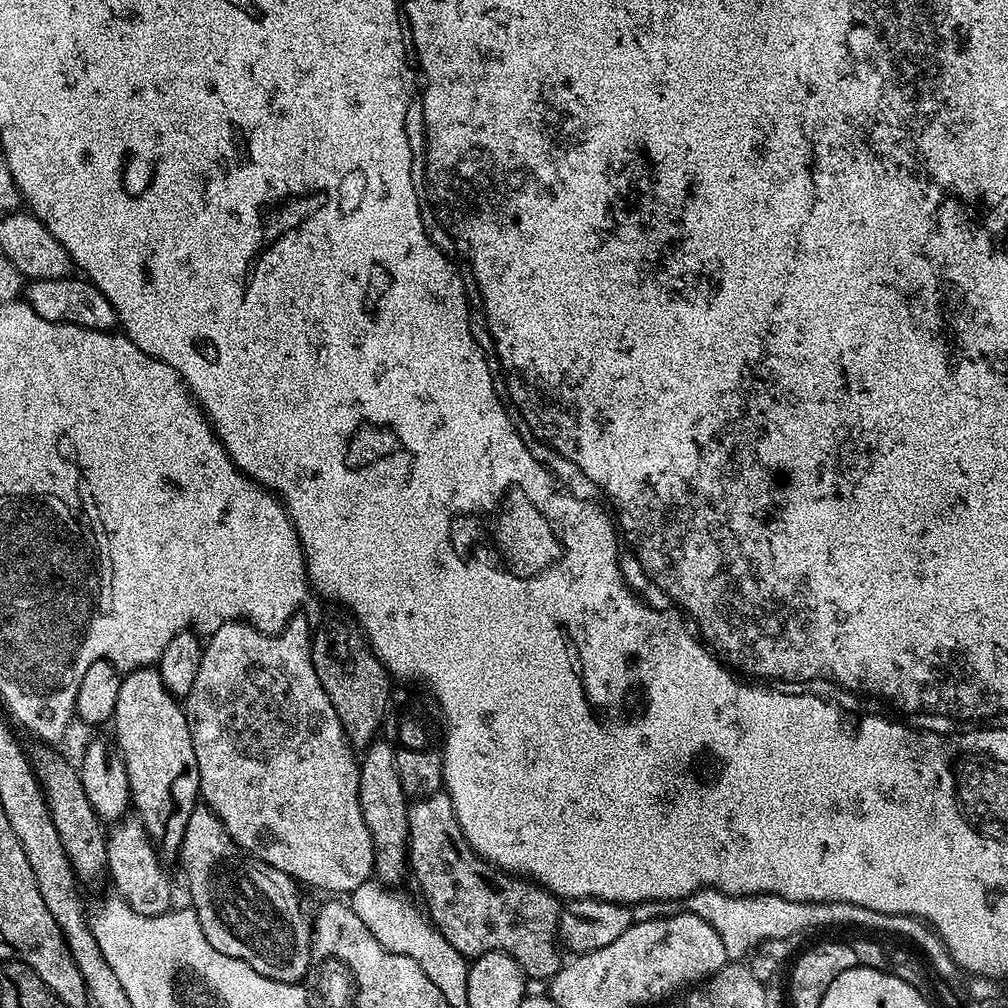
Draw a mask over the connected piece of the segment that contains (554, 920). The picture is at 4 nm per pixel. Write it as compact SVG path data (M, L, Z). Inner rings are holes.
M447 791L421 796L409 803L408 863L414 876L416 872L416 884L424 895L423 907L431 923L440 931L442 938L446 938L446 942L458 950L458 954L475 958L491 952L504 952L518 962L529 981L548 982L558 974L562 963L562 948L558 943L558 933L562 928L561 901L531 879L509 874L480 857L470 842L466 842Z

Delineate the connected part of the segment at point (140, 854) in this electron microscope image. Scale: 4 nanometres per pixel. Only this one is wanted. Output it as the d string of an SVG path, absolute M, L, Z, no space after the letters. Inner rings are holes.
M129 814L107 833L108 866L107 875L112 875L112 884L117 888L119 899L125 900L134 914L157 916L169 911L172 904L172 884L168 872L160 865L161 853L148 835L140 817Z

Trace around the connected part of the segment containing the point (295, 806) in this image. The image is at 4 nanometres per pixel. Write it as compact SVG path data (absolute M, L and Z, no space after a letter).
M304 614L293 616L292 621L278 634L259 632L247 622L223 624L217 632L211 633L204 644L202 666L198 666L198 678L194 678L194 686L186 698L186 711L194 742L194 758L198 758L200 794L203 803L212 809L222 822L222 826L226 826L230 838L238 842L243 852L248 852L254 858L274 866L274 870L282 870L282 874L292 877L301 885L309 884L312 888L321 888L322 891L328 892L324 894L351 894L354 890L358 890L358 886L373 879L374 846L370 830L366 830L366 822L362 818L362 806L358 802L360 777L358 756L353 745L344 737L344 731L338 722L338 714L334 706L330 706L330 698L326 698L322 682L318 682L318 674L312 661L310 627L308 628L308 620Z

